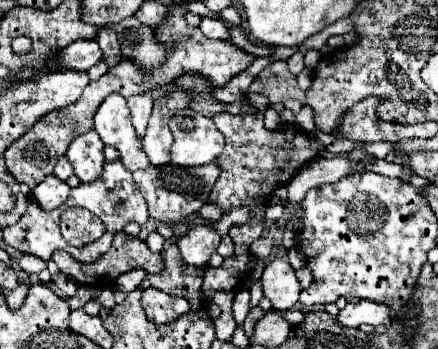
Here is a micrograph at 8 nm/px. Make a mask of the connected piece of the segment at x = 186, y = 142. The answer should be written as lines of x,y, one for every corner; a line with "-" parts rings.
187,108
169,124
173,138
183,140
183,148
171,148
171,162
177,166
201,166
213,162
225,148
223,134
211,118

